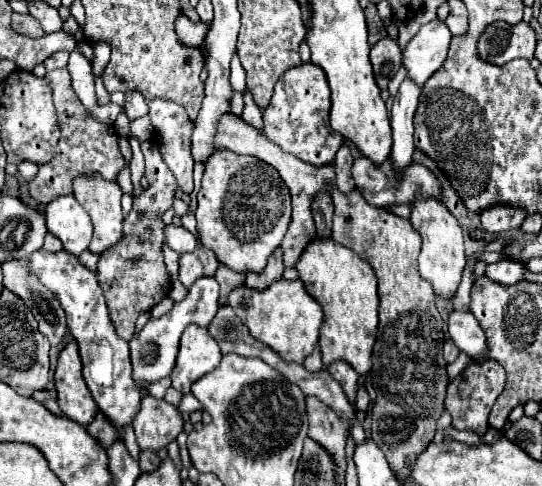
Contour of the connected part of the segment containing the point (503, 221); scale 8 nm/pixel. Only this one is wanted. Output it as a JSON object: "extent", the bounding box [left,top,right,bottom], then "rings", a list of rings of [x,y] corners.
{"extent":[480,205,526,233],"rings":[[[492,205],[480,213],[482,227],[488,233],[504,233],[508,229],[516,229],[526,219],[526,209],[512,205]]]}

